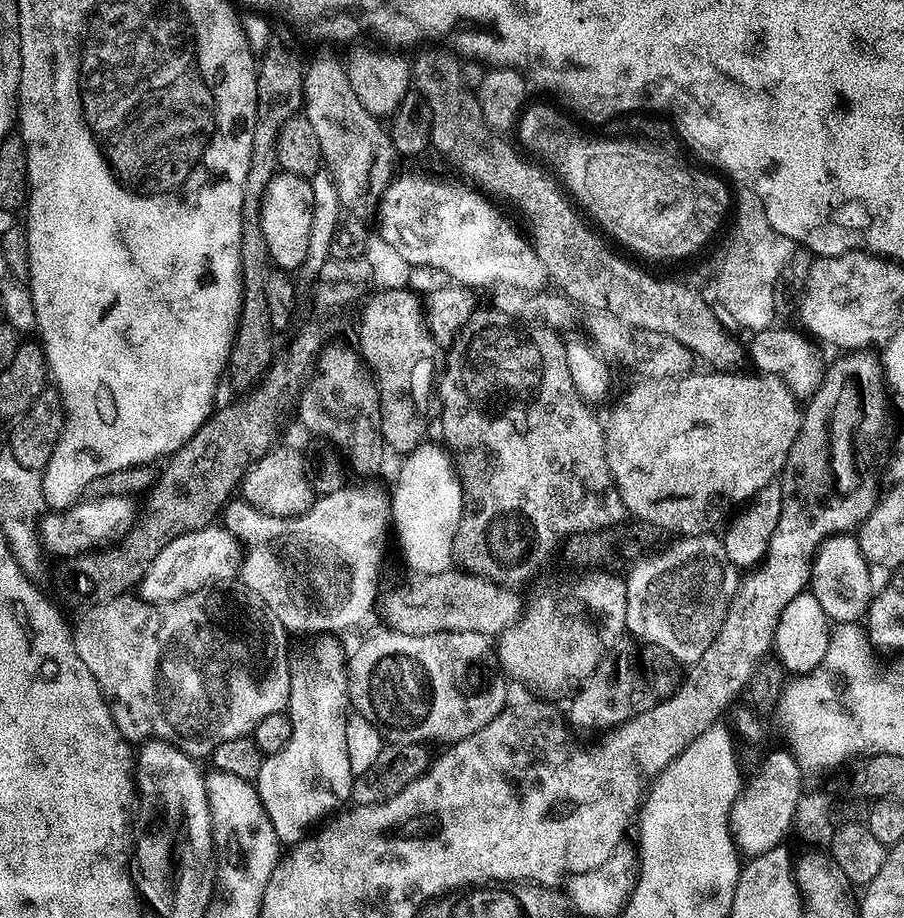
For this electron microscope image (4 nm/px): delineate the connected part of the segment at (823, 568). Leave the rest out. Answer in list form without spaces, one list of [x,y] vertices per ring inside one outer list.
[[[837,534],[829,536],[816,551],[812,562],[810,591],[821,603],[832,622],[856,622],[867,613],[869,604],[874,599],[874,585],[872,583],[872,568],[864,559],[857,537],[852,534]]]

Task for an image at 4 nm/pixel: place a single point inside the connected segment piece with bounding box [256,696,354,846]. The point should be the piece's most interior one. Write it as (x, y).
(306, 781)

